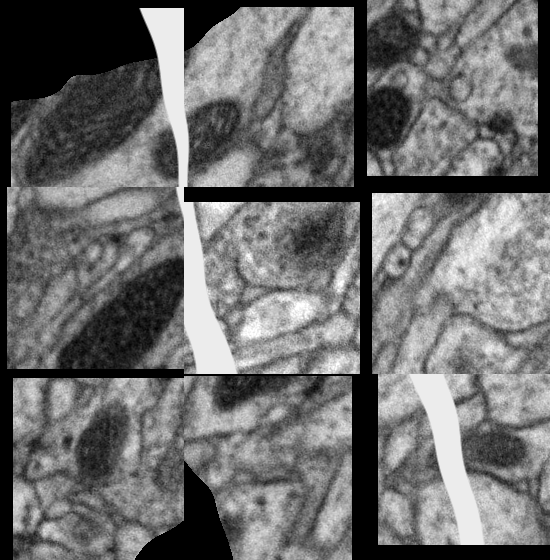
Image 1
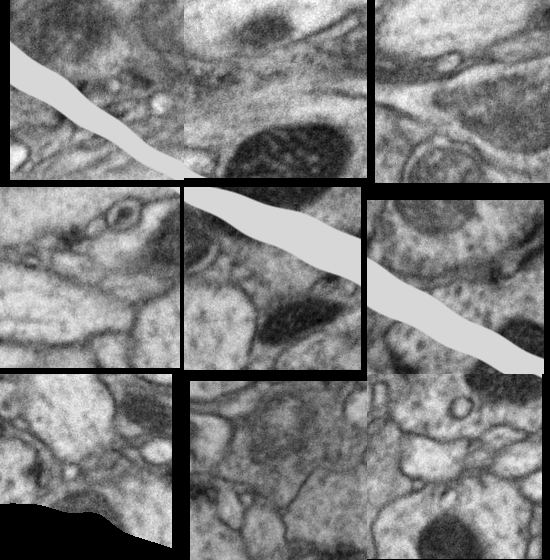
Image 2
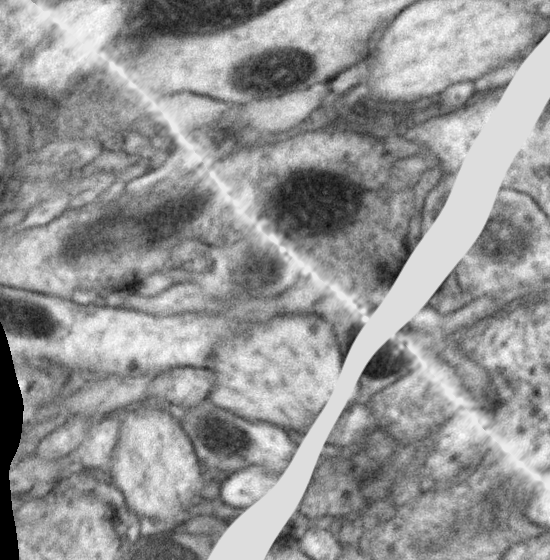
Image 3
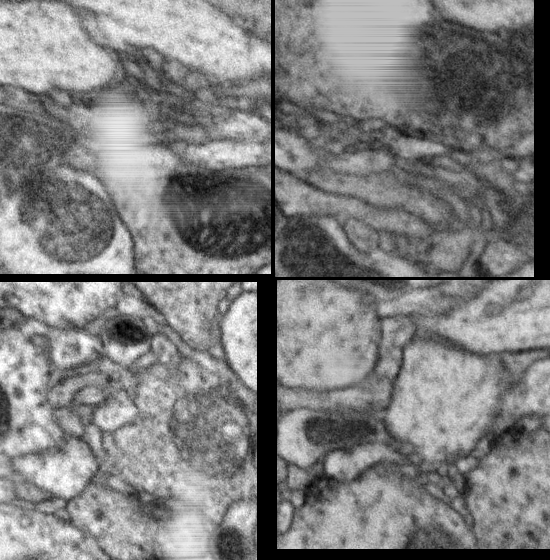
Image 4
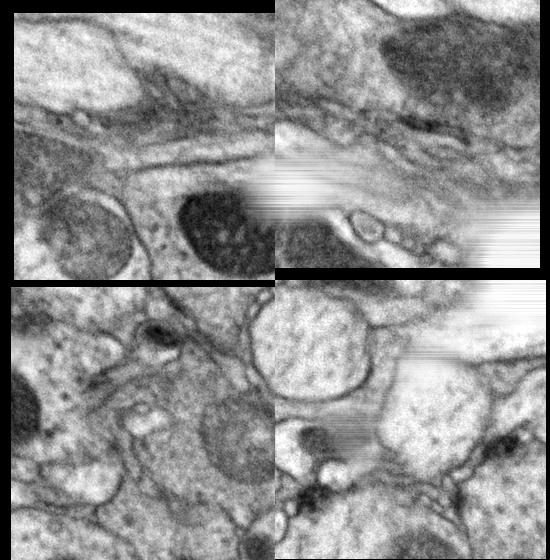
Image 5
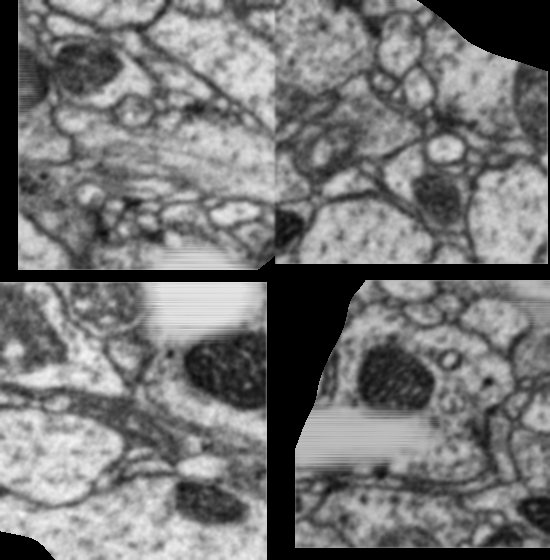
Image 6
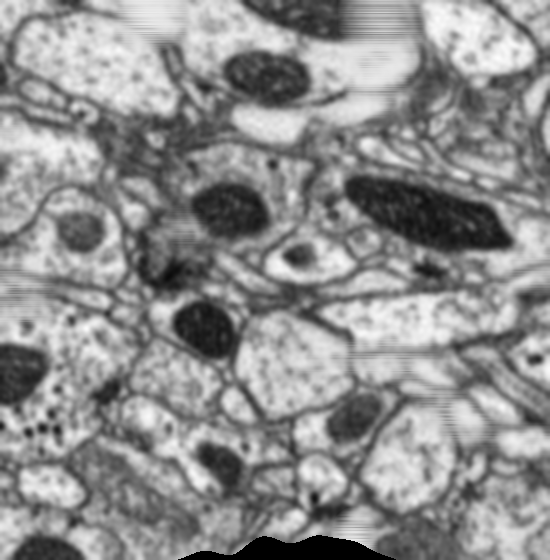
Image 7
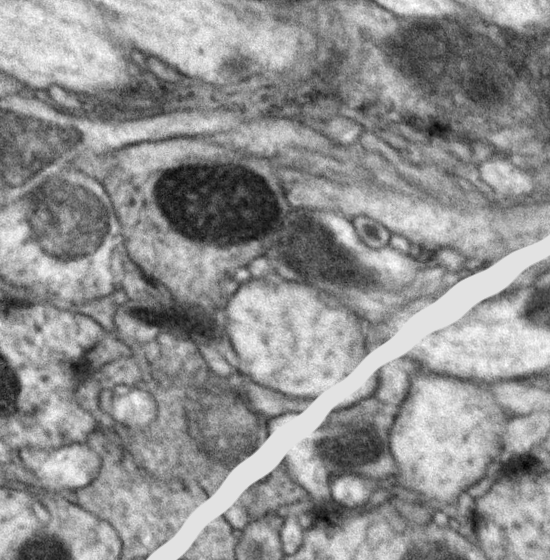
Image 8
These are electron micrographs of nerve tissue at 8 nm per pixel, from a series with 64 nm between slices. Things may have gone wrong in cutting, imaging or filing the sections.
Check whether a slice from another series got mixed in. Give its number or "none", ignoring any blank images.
none

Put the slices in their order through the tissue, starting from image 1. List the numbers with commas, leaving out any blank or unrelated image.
1, 7, 3, 6, 2, 8, 5, 4

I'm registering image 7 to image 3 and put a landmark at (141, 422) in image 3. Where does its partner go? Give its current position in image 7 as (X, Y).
(429, 405)

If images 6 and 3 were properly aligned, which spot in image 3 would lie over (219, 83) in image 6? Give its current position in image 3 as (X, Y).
(123, 317)

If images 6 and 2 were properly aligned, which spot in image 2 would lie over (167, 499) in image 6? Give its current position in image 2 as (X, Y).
(300, 13)

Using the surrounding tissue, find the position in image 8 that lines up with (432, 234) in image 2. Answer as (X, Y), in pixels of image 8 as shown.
(71, 259)

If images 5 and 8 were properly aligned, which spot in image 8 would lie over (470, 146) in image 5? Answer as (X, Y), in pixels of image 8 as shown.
(475, 152)

